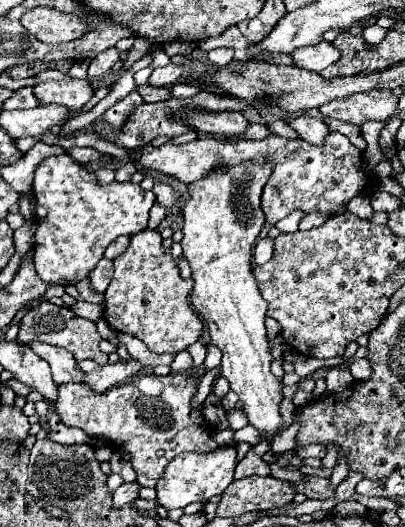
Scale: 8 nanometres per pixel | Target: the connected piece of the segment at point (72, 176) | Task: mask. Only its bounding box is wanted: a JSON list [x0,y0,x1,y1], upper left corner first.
[34,155,156,285]

